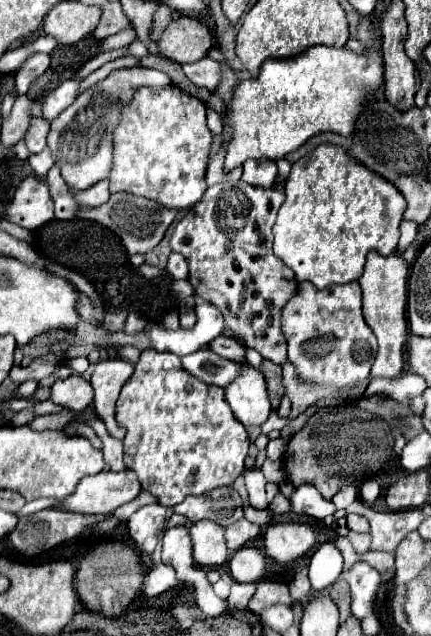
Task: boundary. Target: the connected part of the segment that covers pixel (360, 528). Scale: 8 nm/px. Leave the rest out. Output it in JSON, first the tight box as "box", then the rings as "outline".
{"box":[348,515,370,533],"outline":[[[348,515],[348,529],[358,533],[368,533],[370,525],[368,525],[368,519],[362,515]]]}

